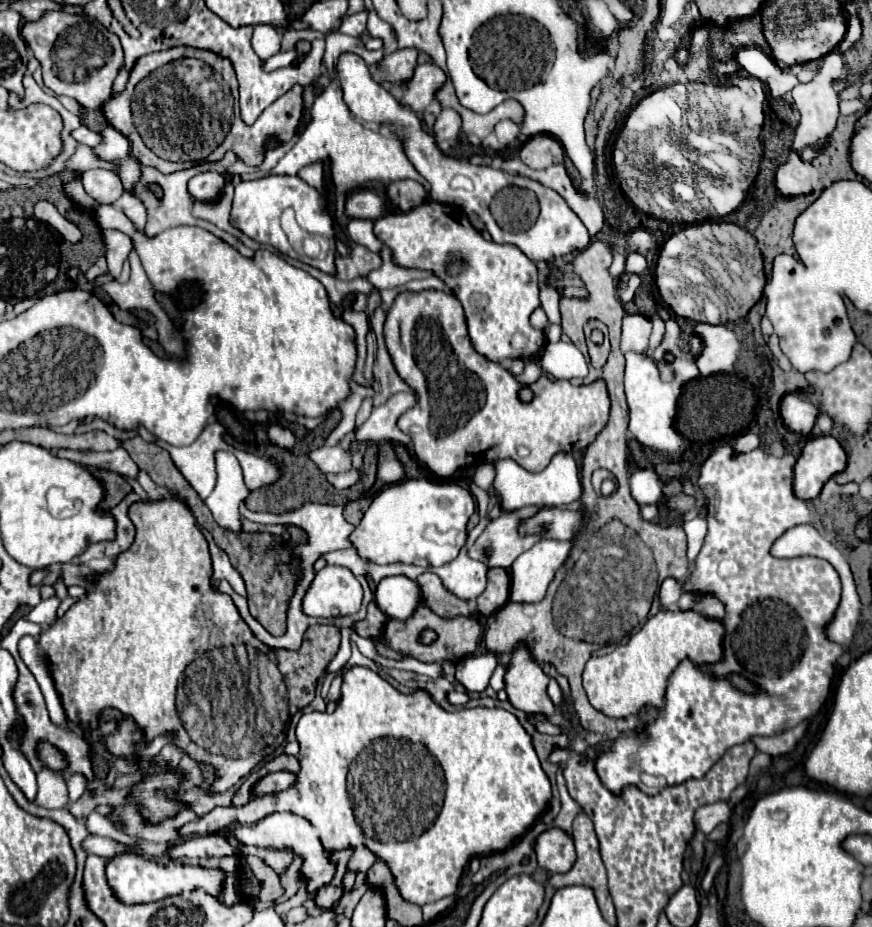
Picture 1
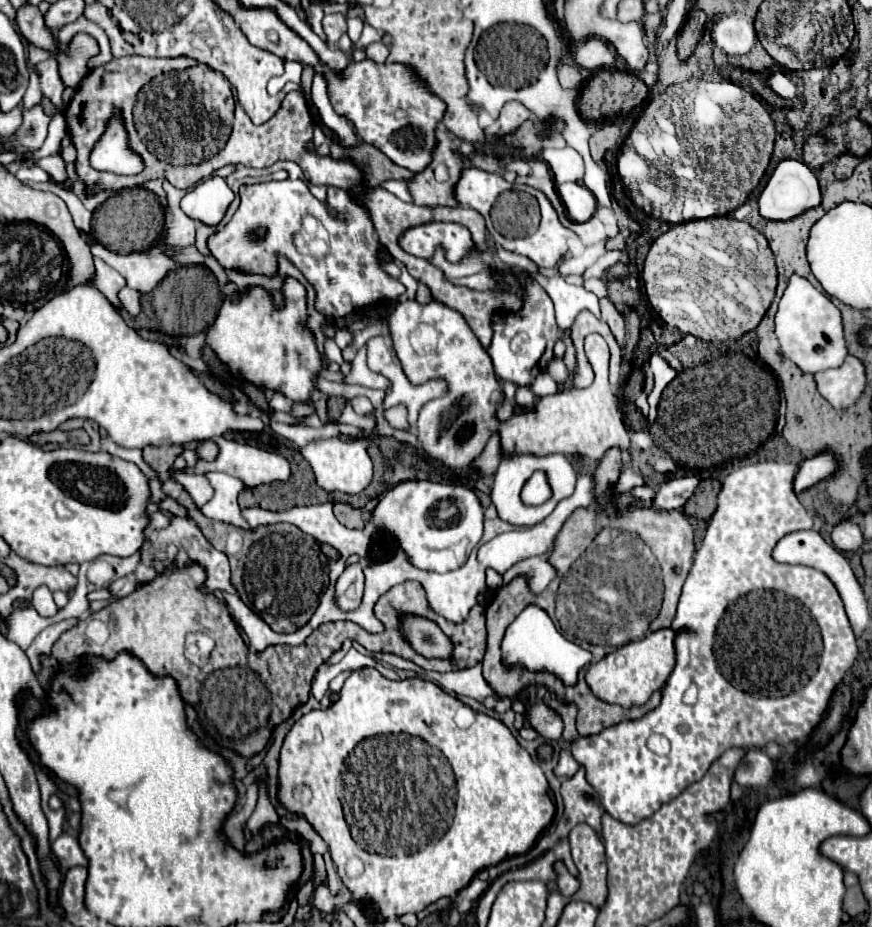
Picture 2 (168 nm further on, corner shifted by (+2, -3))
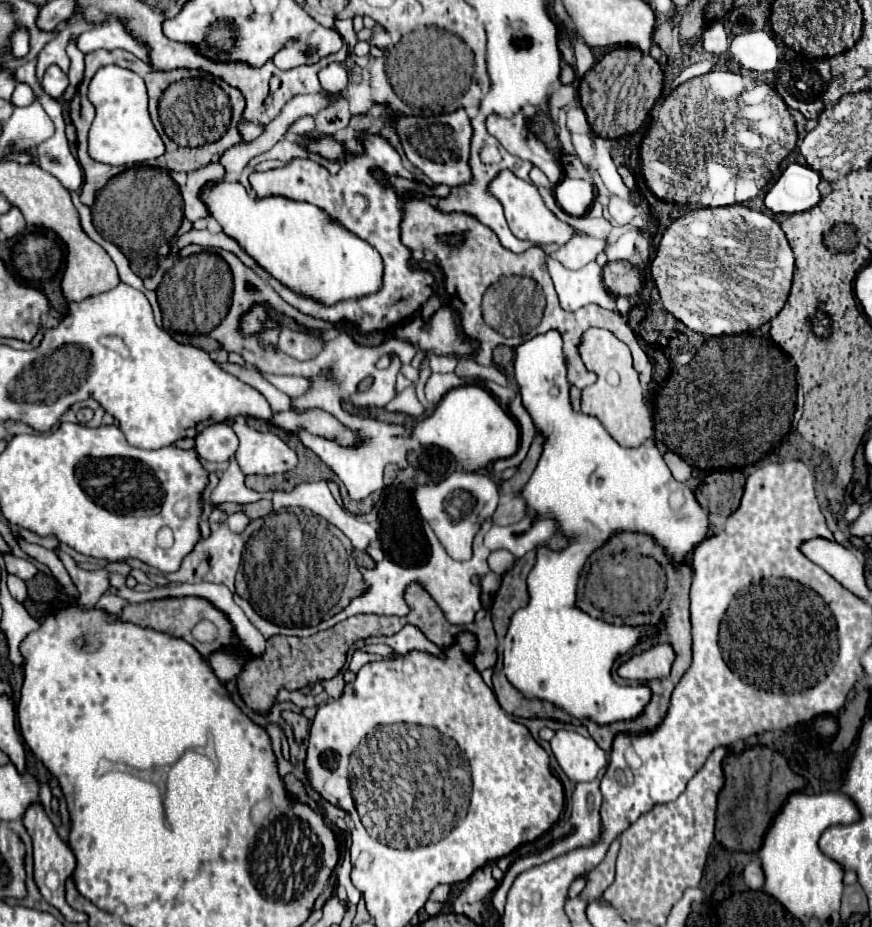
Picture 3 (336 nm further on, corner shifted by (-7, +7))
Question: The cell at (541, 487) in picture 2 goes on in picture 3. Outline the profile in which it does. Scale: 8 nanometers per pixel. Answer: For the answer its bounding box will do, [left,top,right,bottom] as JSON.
[503,331,711,725]

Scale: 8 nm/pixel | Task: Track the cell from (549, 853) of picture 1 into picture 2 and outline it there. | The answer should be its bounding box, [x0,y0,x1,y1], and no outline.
[554,861,578,895]

